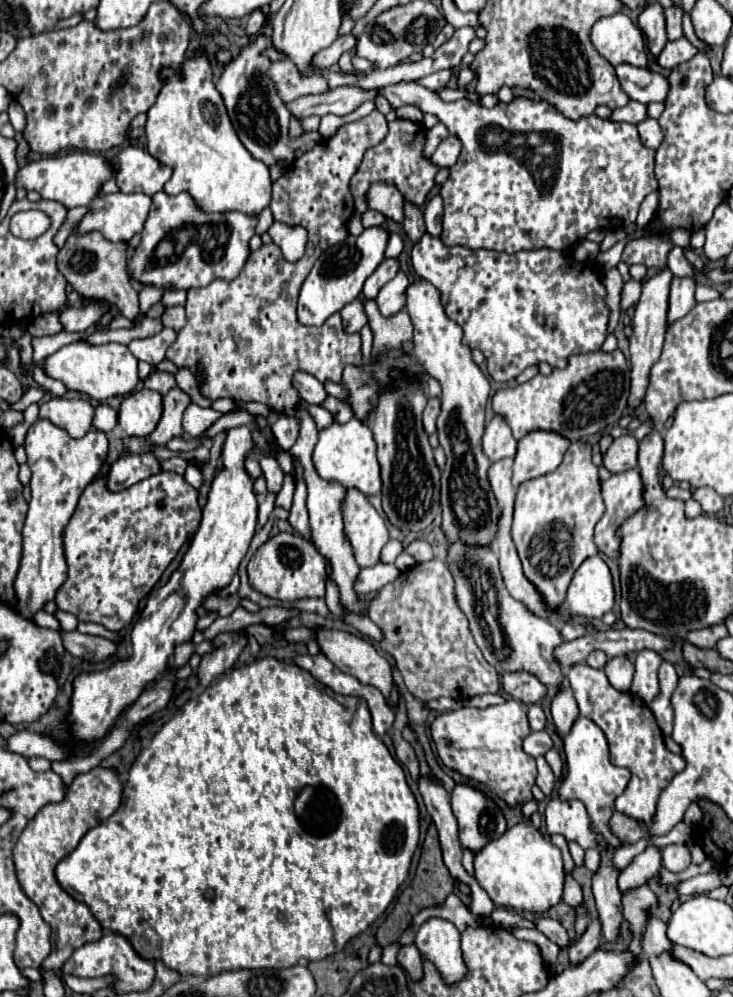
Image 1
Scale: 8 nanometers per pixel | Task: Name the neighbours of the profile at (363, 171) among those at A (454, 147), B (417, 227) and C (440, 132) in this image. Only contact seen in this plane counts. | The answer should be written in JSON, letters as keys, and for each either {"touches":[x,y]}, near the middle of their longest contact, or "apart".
{"A":{"touches":[433,164]},"B":{"touches":[413,204]},"C":{"touches":[424,146]}}

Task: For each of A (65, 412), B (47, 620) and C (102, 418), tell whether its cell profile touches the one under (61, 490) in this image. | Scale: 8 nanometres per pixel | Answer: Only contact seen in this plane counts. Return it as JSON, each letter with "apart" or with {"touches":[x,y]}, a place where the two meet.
{"A":{"touches":[64,429]},"B":{"touches":[36,613]},"C":{"touches":[100,431]}}

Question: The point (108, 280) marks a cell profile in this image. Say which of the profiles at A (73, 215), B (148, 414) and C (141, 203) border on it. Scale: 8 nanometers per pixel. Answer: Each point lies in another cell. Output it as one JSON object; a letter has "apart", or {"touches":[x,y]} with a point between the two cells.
{"A":{"touches":[68,236]},"B":"apart","C":{"touches":[100,233]}}

